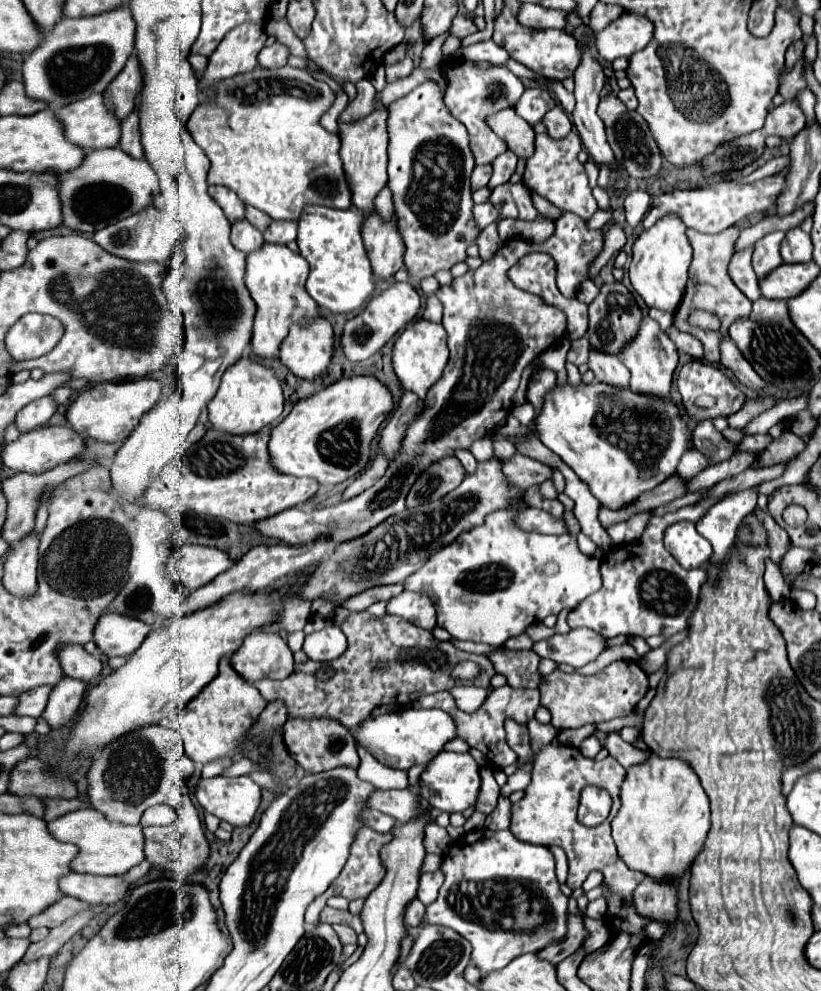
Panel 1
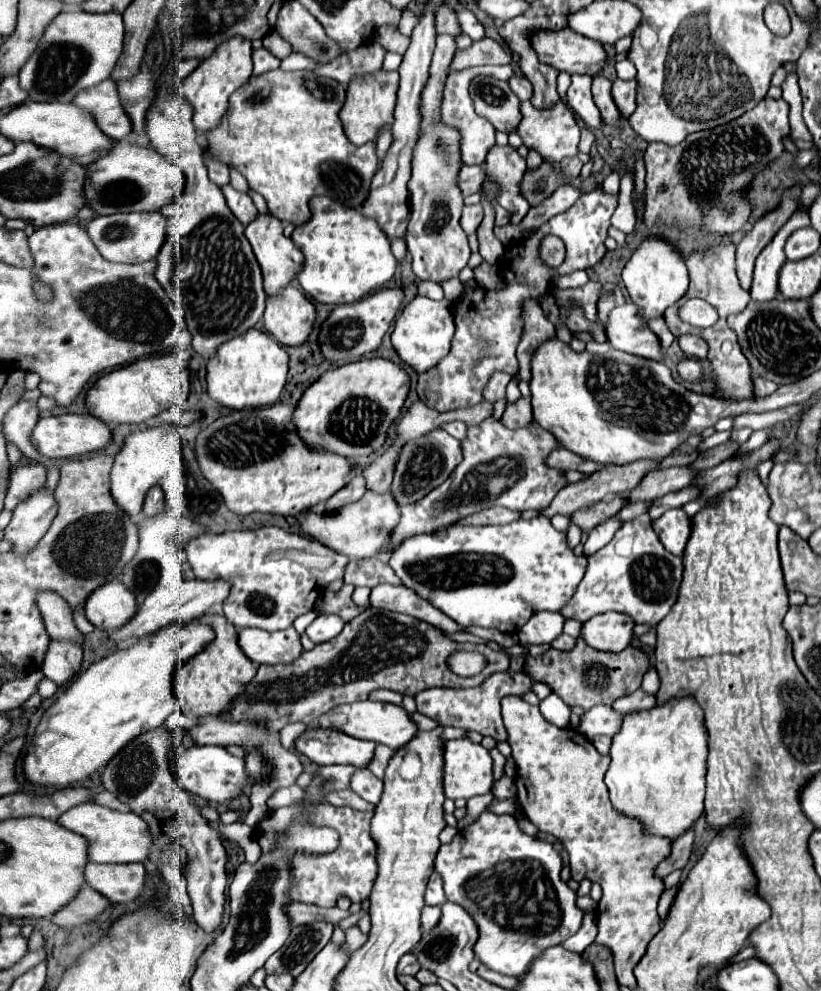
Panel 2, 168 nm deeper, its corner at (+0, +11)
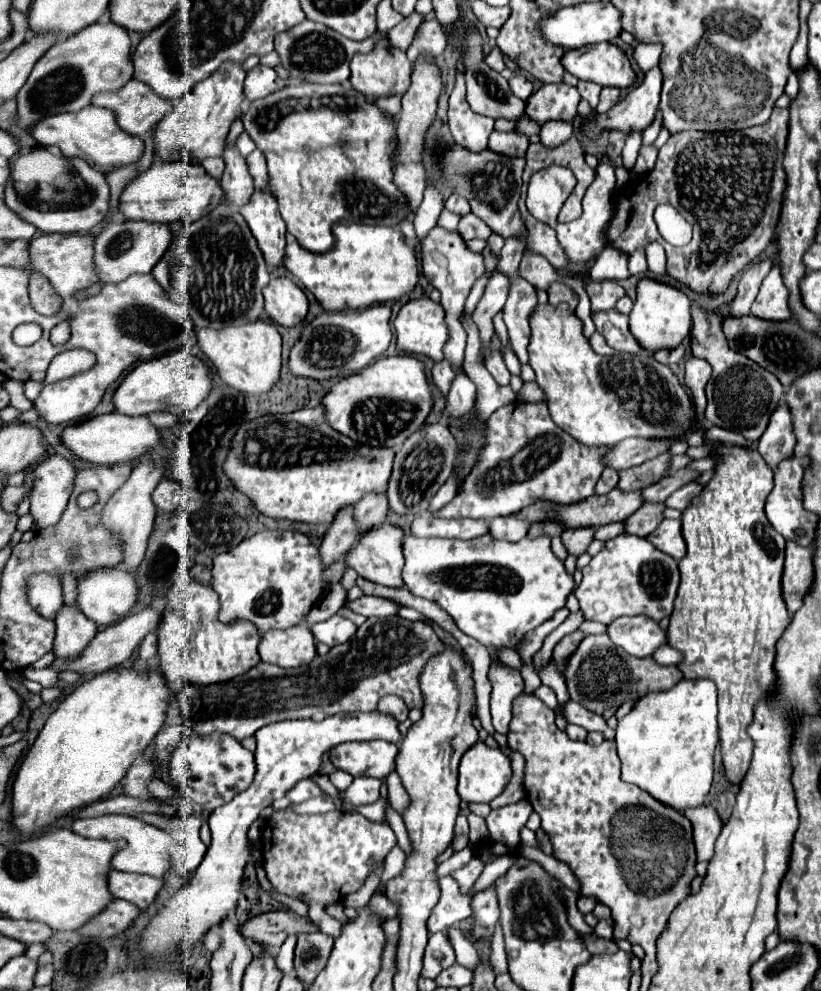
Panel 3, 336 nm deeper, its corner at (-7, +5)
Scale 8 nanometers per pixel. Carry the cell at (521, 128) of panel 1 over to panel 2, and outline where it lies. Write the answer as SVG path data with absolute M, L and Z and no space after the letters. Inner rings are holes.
M477 76L473 78L469 92L479 116L487 118L501 132L515 132L517 124L521 122L519 98L511 92L505 80Z

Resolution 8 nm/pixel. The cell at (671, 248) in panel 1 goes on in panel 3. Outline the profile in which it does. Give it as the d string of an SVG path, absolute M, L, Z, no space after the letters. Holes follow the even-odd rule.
M640 278L636 282L636 302L630 312L632 334L648 352L654 352L656 348L676 348L692 326L690 304L692 300L682 290L654 278Z

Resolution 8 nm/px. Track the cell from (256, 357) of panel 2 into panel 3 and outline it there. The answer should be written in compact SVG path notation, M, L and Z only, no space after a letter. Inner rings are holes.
M258 320L256 324L248 324L244 328L224 328L220 332L202 328L196 330L196 336L200 350L214 364L220 380L226 386L238 392L260 396L268 394L278 384L282 370L282 340L272 324Z

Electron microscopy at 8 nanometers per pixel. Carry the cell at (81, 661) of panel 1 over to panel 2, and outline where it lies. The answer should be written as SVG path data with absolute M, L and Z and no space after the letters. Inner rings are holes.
M45 590L37 594L37 608L53 640L69 640L69 642L83 644L83 634L75 628L69 604L57 592Z

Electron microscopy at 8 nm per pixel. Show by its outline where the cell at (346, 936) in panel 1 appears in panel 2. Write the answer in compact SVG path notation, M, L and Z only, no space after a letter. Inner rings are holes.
M353 926L353 928L345 930L345 938L347 938L347 948L351 952L351 950L359 950L363 946L363 942L365 942L367 936L357 926Z

